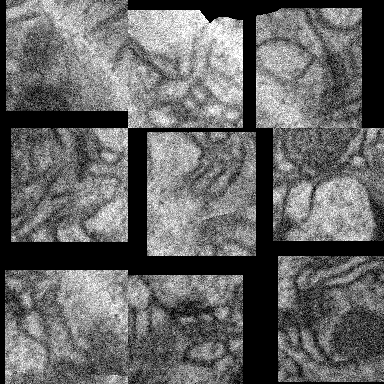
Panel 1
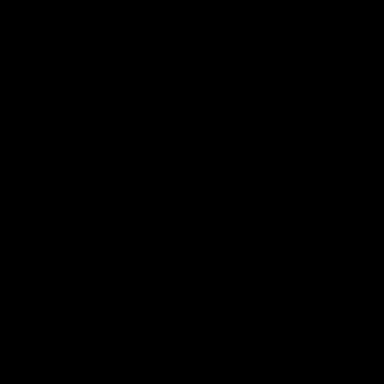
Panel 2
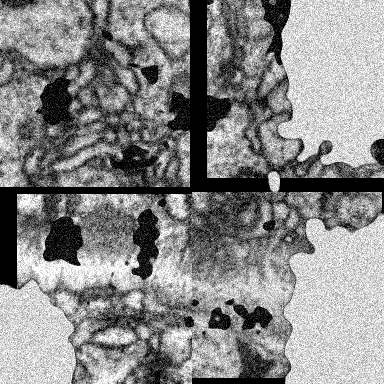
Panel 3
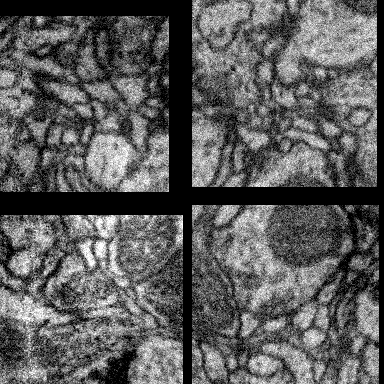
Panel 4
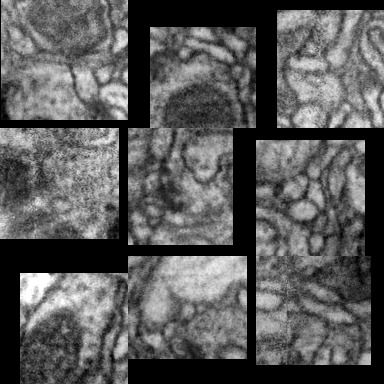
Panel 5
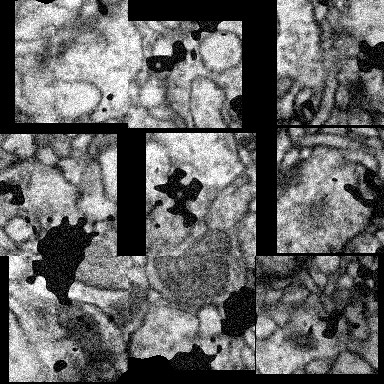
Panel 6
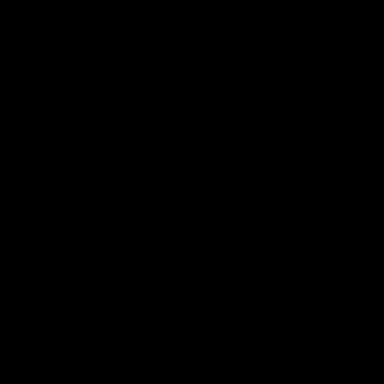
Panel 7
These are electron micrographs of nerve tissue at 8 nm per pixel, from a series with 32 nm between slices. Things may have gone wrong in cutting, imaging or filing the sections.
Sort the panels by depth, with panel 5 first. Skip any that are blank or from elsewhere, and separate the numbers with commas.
5, 4, 3, 1, 6

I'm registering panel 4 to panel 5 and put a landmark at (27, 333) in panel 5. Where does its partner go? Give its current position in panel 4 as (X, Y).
(123, 220)

